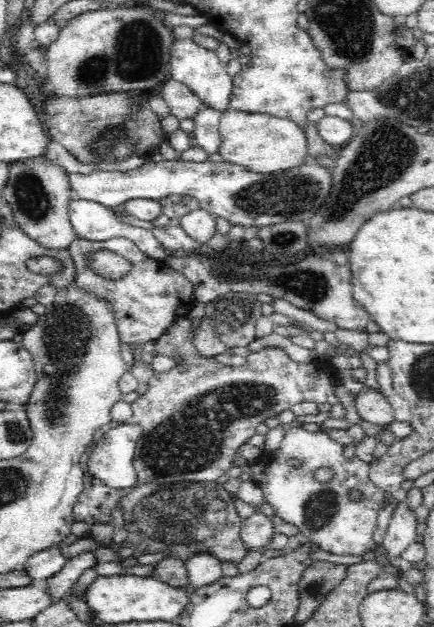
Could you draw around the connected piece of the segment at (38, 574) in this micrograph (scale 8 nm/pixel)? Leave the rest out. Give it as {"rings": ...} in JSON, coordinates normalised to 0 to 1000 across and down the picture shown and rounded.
{"rings":[[[129,869],[71,885],[55,898],[55,909],[74,923],[74,931],[97,936],[115,922],[145,907],[154,892],[138,880],[141,869]]]}

